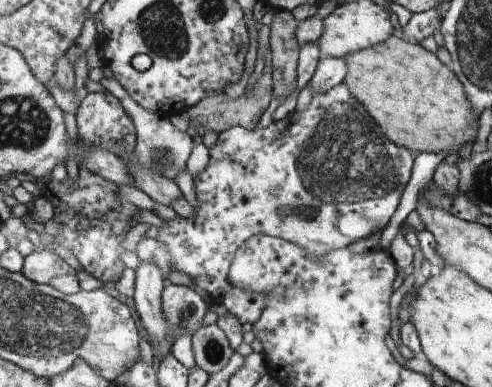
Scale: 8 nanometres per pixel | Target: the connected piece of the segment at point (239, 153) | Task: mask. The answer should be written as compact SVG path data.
M345 83L334 87L327 93L317 94L312 98L311 103L306 110L295 113L289 113L282 120L276 122L271 121L269 127L258 127L254 130L248 130L243 126L237 126L230 130L221 132L217 142L210 149L211 159L207 169L200 176L194 178L196 185L196 194L200 201L200 207L196 209L195 218L176 217L168 222L165 221L162 227L157 229L157 238L172 255L172 262L176 265L176 270L187 273L193 278L195 284L209 293L210 298L221 299L223 304L229 305L229 312L233 312L242 323L254 324L266 310L268 295L255 290L244 290L234 286L230 282L230 271L234 263L238 249L248 240L256 235L265 234L286 239L287 241L299 244L315 256L323 256L331 250L347 247L354 241L367 239L369 235L381 233L390 225L391 218L394 217L398 210L399 204L402 202L404 191L410 182L416 157L409 148L398 146L390 139L385 137L385 133L381 131L381 127L377 125L374 116L367 111L367 108L350 92Z

